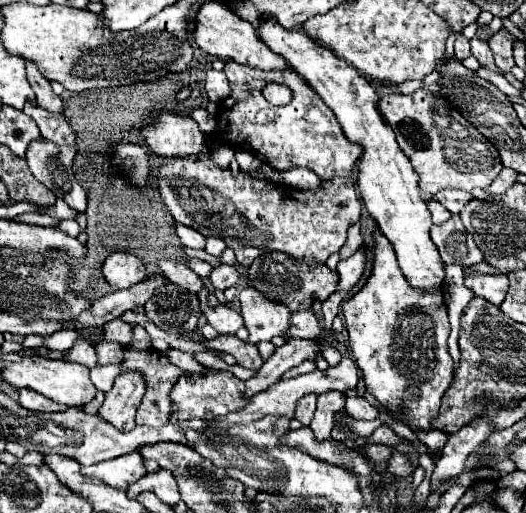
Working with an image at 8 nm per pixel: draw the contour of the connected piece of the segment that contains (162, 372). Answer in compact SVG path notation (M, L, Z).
M148 349L140 353L124 351L122 365L124 365L124 371L136 369L146 379L146 393L136 413L136 423L148 425L148 427L166 425L170 415L168 391L172 389L172 383L176 383L180 375L188 375L188 371L174 367L168 361L168 357L156 349Z

